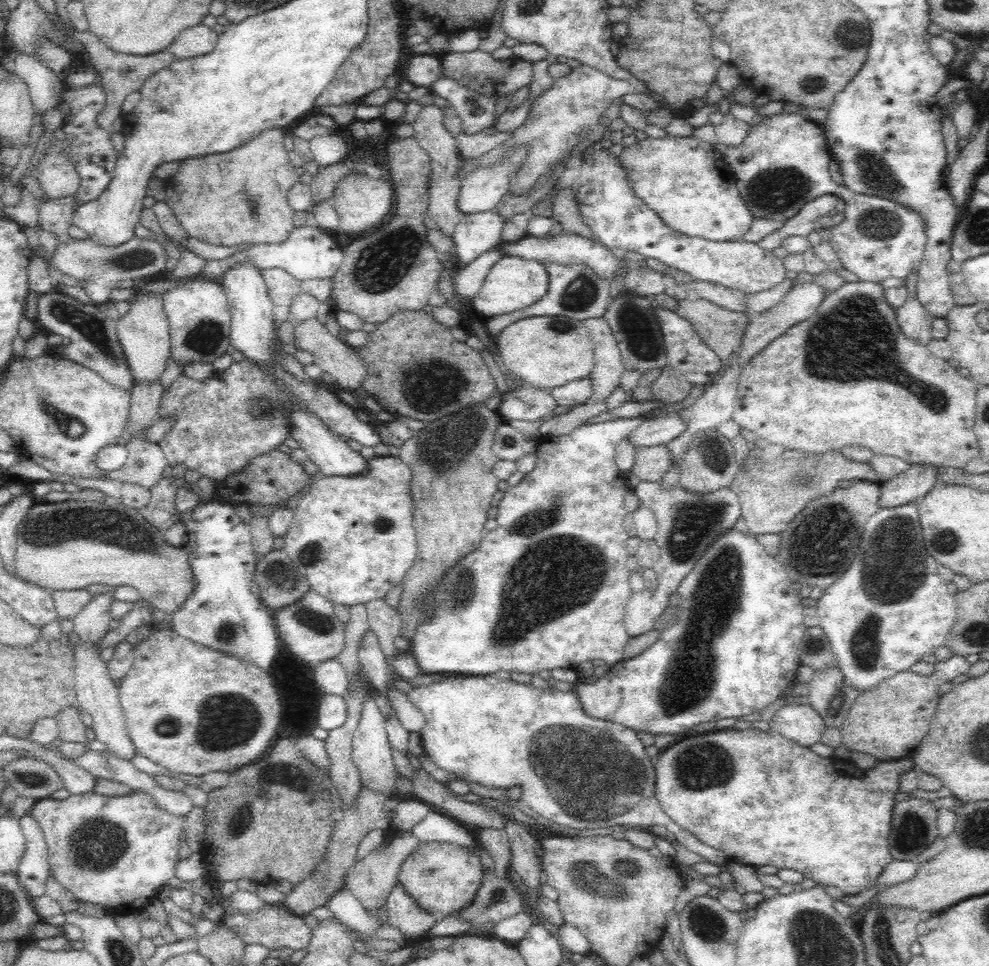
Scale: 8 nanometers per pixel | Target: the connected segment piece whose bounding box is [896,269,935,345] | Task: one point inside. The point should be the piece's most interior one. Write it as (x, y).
(915, 321)

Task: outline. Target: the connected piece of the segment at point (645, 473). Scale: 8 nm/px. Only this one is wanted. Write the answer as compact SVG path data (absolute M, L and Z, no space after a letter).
M666 445L641 446L635 453L632 472L644 482L658 482L672 468L672 455Z

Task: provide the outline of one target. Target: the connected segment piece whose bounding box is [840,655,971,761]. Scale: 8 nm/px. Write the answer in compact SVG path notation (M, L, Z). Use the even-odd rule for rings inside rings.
M952 655L938 661L934 665L934 674L930 676L922 676L906 669L881 680L875 687L863 690L840 726L842 743L850 752L855 750L868 753L877 761L911 757L915 746L928 734L940 698L939 687L970 670L971 665L965 656Z

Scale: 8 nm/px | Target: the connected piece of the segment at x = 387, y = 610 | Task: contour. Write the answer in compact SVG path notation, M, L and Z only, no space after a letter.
M383 598L370 600L366 604L369 629L377 636L380 650L391 664L393 656L398 653L394 639L401 634L399 613L390 607Z

